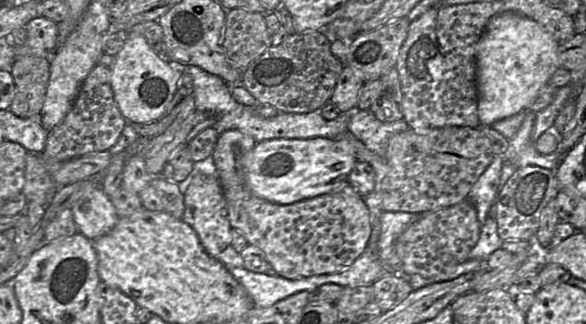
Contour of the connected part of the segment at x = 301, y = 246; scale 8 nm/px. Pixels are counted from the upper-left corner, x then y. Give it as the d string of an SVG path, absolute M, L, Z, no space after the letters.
M229 129L219 134L212 152L231 228L240 231L248 244L256 246L264 253L274 274L286 279L296 280L314 275L332 274L351 266L364 252L371 235L370 213L363 198L349 184L329 194L288 205L275 204L259 198L250 191L245 181L246 155L255 144L250 135L237 129Z

